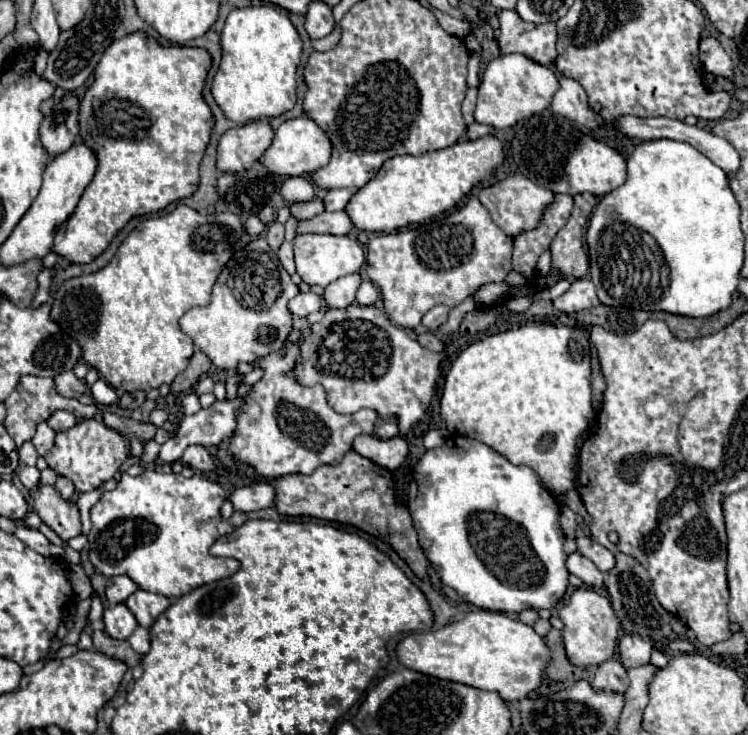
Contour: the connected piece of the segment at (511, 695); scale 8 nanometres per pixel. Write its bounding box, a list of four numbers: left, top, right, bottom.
[396,608,550,702]

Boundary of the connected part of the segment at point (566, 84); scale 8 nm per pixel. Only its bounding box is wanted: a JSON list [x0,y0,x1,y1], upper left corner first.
[550,76,600,128]

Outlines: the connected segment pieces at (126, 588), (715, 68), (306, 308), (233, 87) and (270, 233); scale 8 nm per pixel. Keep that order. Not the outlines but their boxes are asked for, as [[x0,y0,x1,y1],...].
[[106,576,138,604],[700,36,732,78],[288,292,322,316],[212,6,302,124],[266,222,284,250]]

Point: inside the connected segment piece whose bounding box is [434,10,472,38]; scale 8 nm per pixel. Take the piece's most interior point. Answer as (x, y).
(460, 27)

